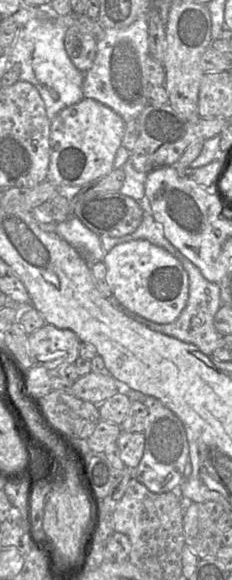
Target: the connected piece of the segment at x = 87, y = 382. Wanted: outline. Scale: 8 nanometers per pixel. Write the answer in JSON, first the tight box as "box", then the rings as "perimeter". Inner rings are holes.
{"box":[70,371,118,405],"perimeter":[[[94,371],[79,377],[73,382],[70,389],[70,394],[73,396],[97,405],[117,393],[118,389],[115,384],[115,378],[109,373]]]}

